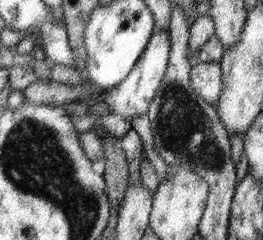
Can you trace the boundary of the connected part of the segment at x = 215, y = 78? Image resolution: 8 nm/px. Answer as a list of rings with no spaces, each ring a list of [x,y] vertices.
[[[197,60],[197,64],[190,71],[190,82],[193,89],[207,103],[217,104],[221,90],[224,88],[222,82],[222,67],[219,62],[201,62]]]

